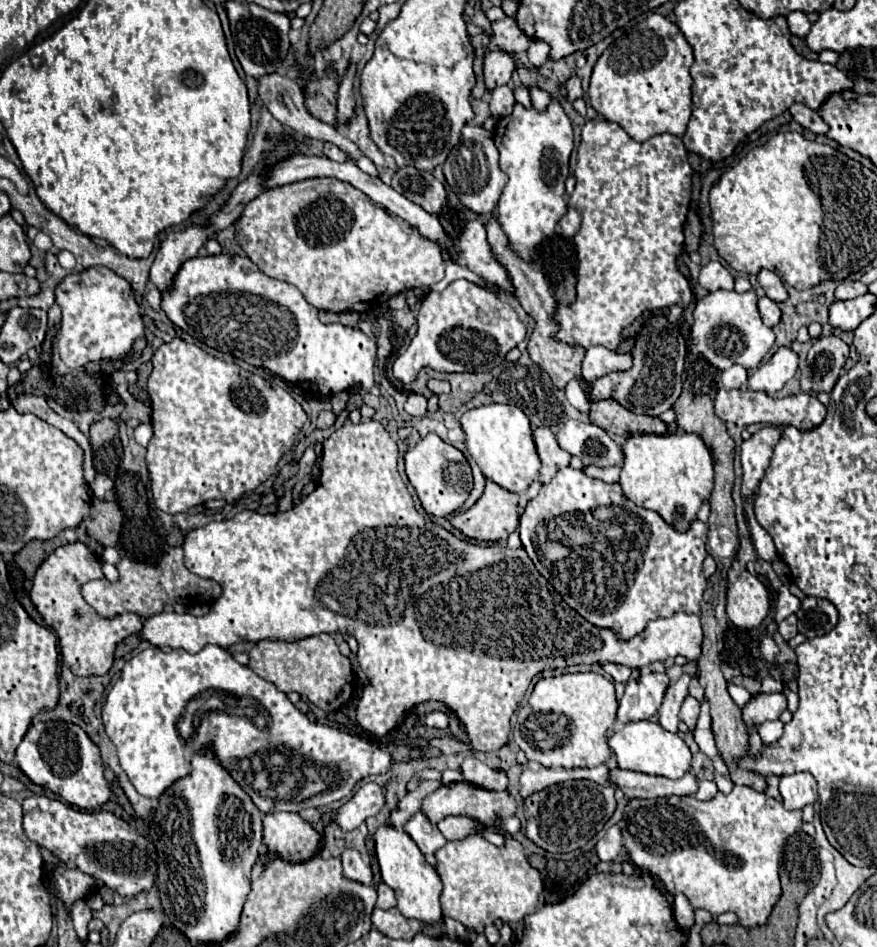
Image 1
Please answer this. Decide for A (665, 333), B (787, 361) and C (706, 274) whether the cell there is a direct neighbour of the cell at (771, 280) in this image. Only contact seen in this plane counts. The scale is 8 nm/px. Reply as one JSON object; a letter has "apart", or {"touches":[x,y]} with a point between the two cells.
{"A":"apart","B":"apart","C":"apart"}

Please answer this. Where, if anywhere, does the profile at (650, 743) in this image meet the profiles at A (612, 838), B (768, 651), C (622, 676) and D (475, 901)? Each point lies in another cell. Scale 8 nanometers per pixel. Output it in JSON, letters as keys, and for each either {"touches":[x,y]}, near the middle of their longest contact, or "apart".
{"A":"apart","B":"apart","C":"apart","D":"apart"}

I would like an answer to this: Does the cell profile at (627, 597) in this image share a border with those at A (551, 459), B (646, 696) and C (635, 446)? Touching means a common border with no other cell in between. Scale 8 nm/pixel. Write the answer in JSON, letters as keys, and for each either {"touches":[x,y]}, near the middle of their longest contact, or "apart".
{"A":{"touches":[555,474]},"B":"apart","C":{"touches":[654,510]}}

